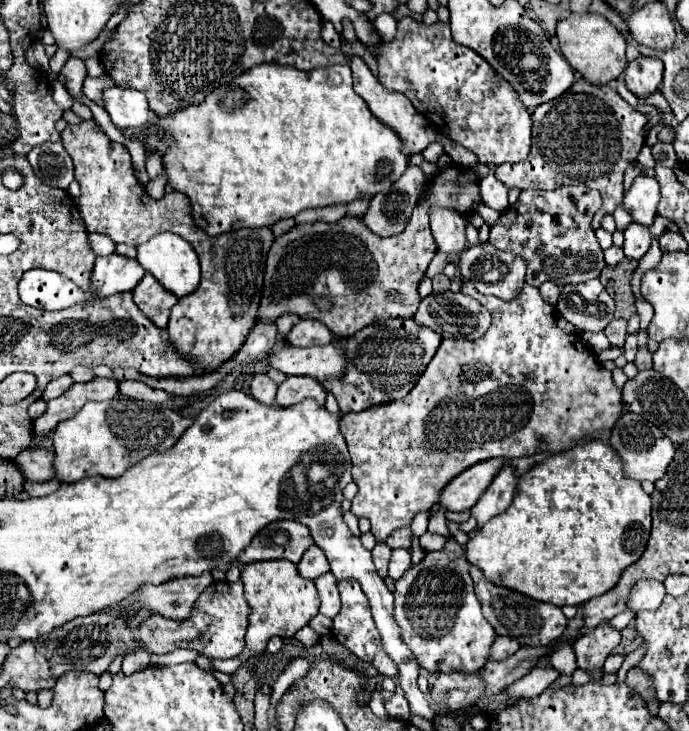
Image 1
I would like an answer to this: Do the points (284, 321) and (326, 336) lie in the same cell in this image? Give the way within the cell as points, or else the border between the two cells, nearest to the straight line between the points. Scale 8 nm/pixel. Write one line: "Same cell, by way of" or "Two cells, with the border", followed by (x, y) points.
Two cells, with the border (284, 338), (287, 337), (287, 334), (293, 329), (293, 326), (295, 326), (295, 324), (298, 324), (302, 319)

